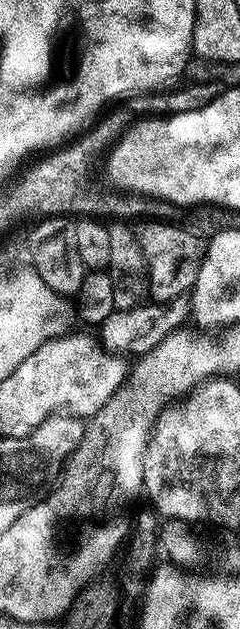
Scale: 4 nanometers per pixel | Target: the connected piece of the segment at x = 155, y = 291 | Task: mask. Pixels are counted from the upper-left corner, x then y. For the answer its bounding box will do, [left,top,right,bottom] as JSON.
[136,220,206,302]

